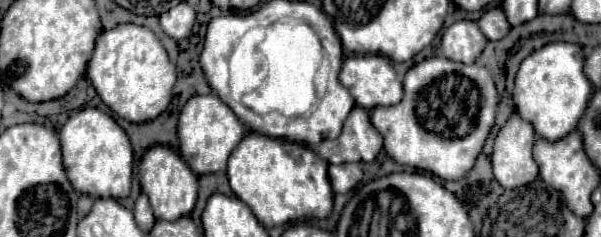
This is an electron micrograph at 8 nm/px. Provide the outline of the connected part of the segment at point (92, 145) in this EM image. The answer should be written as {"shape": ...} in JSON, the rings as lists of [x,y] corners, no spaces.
{"shape":[[[83,108],[75,116],[71,116],[63,128],[59,130],[61,150],[63,150],[63,166],[69,182],[81,194],[89,194],[91,198],[127,198],[131,190],[131,174],[133,174],[133,150],[123,128],[105,112],[97,108]]]}

